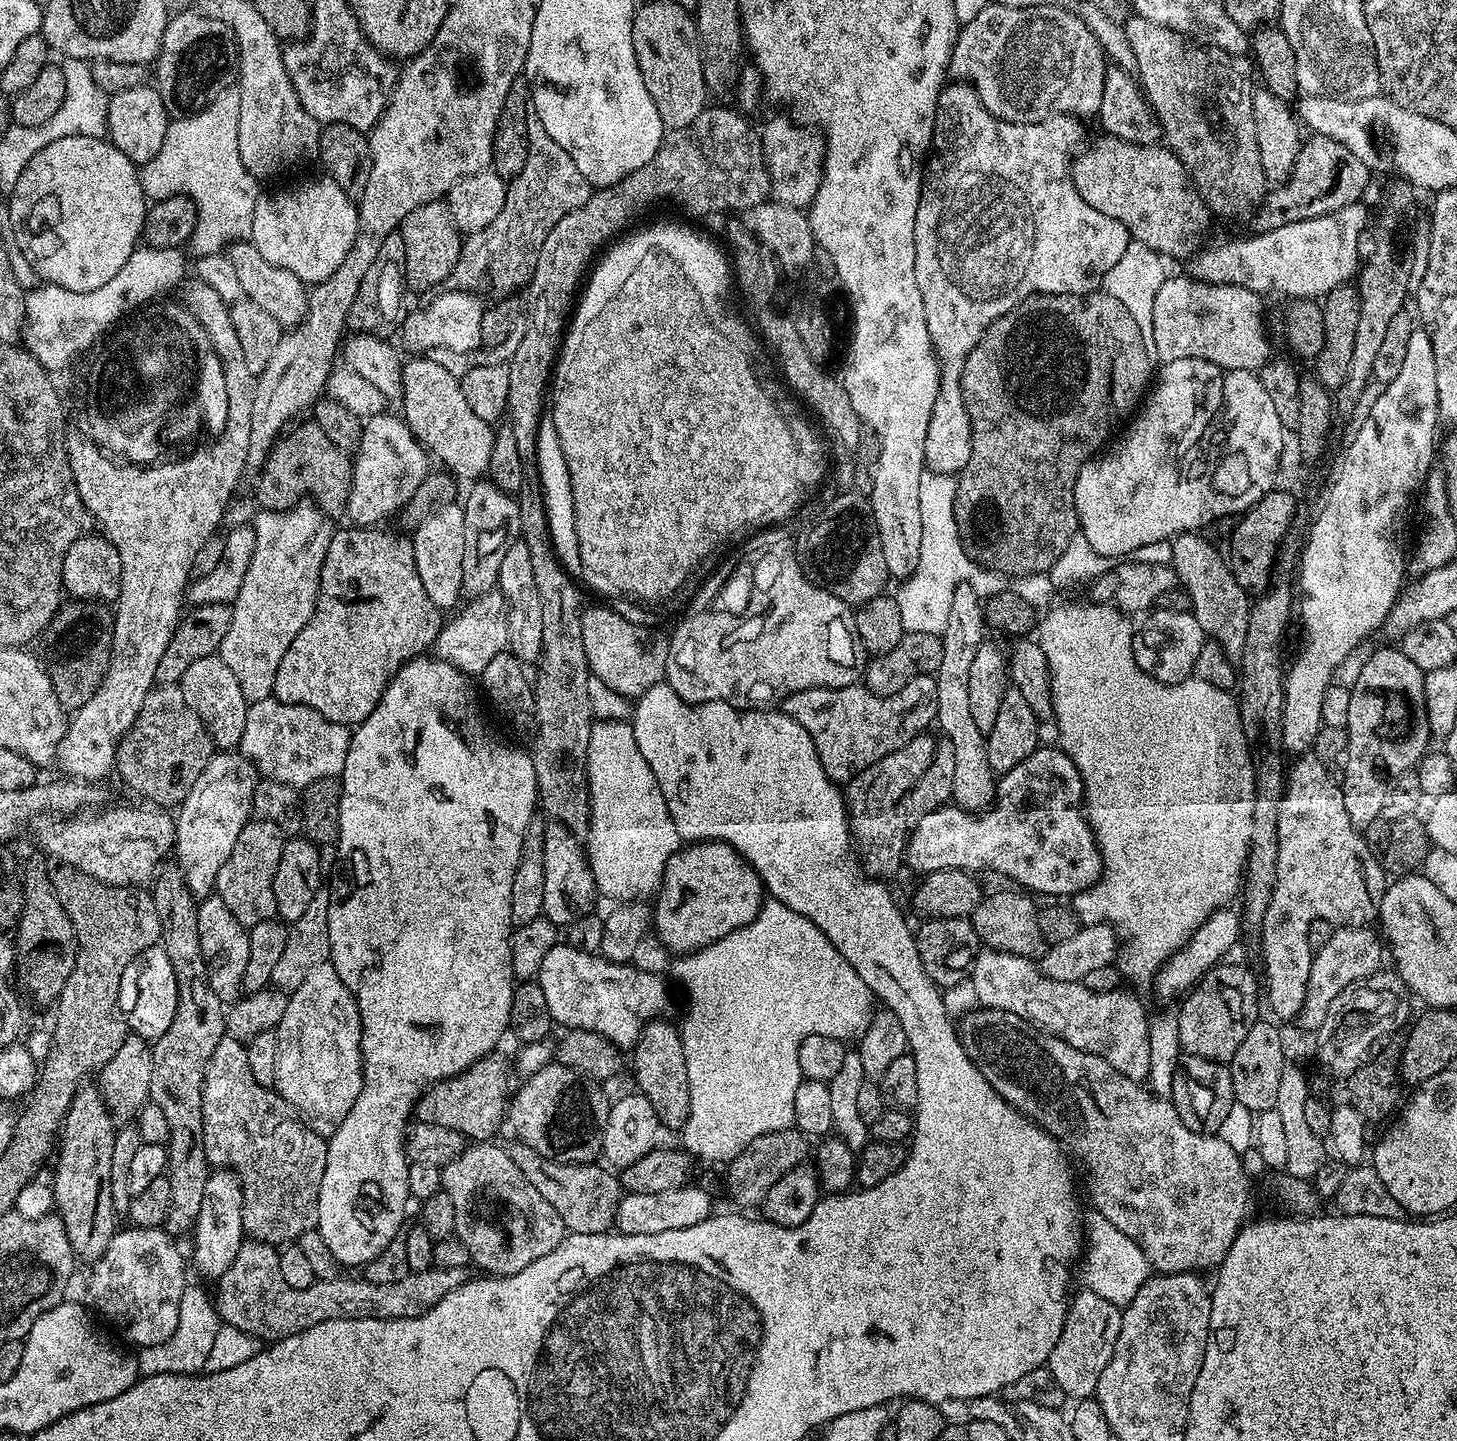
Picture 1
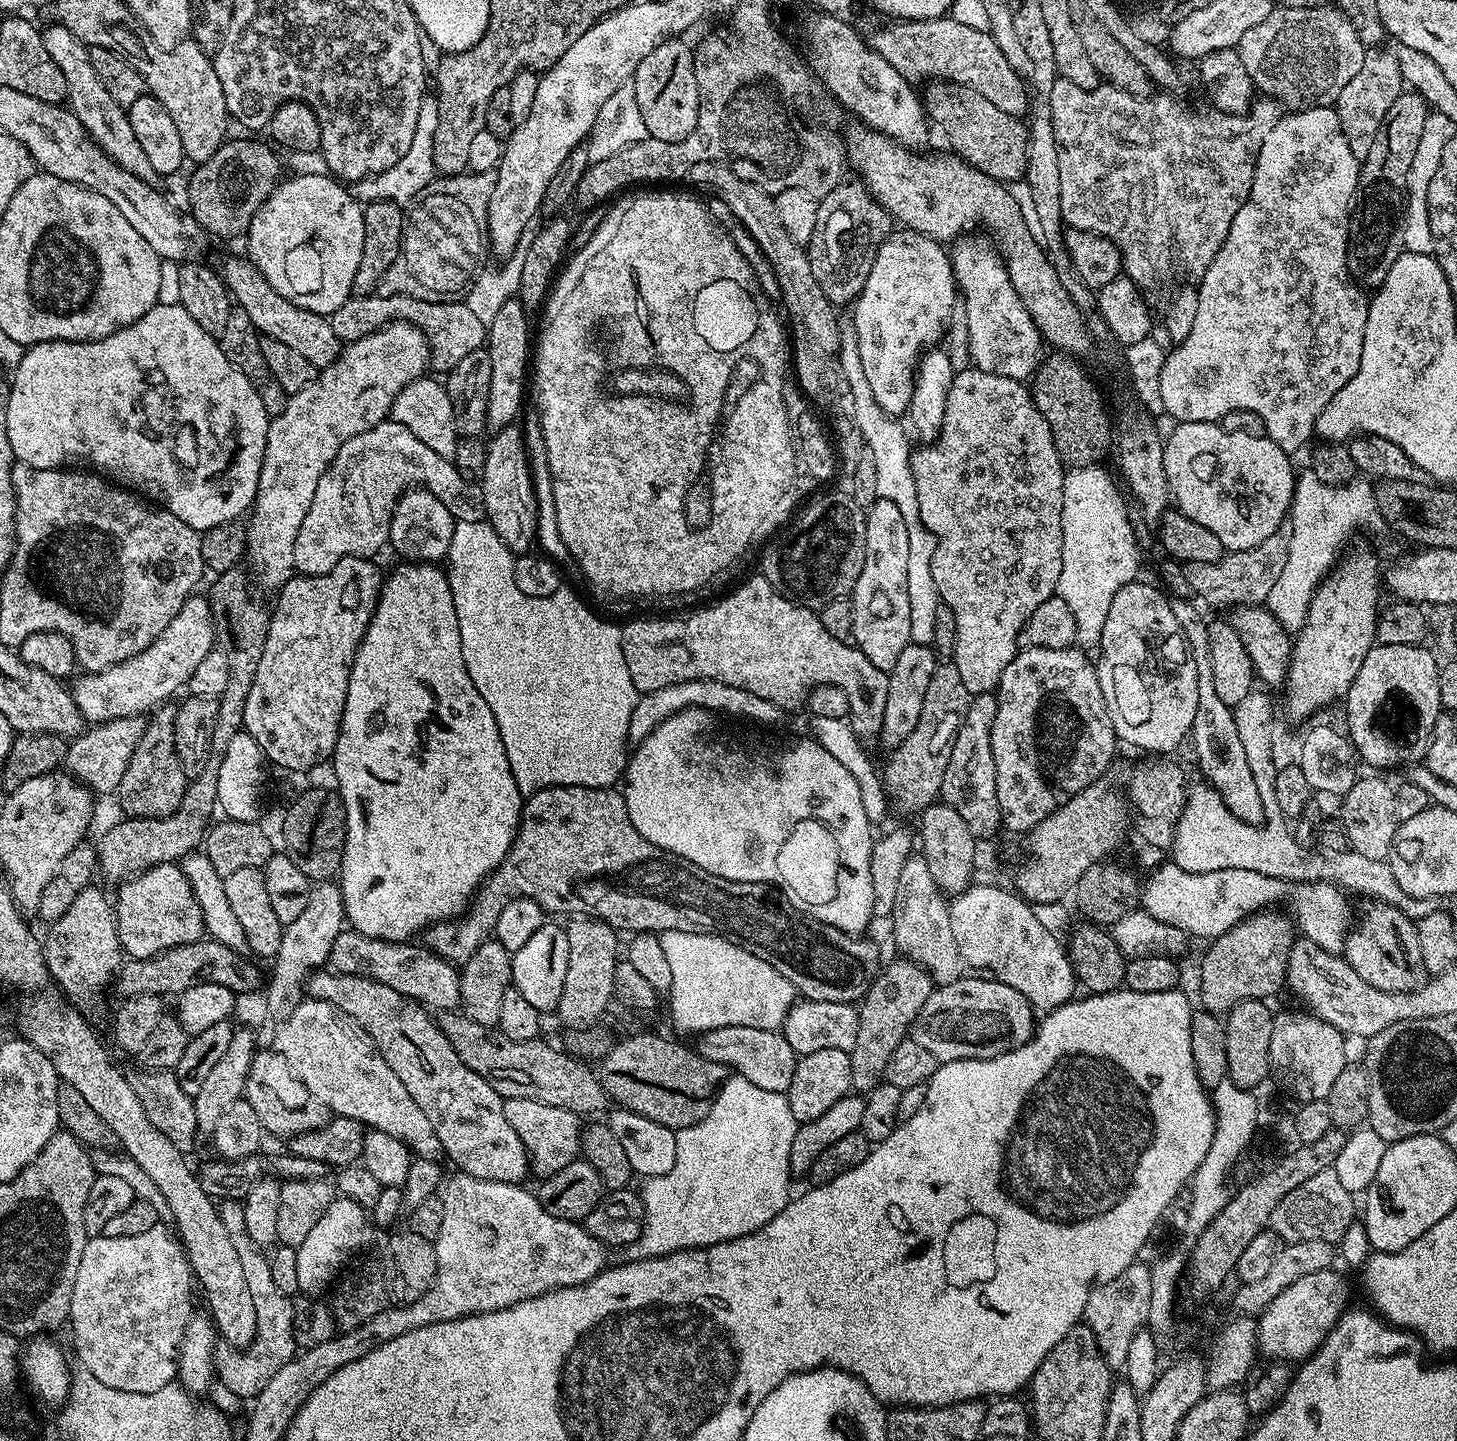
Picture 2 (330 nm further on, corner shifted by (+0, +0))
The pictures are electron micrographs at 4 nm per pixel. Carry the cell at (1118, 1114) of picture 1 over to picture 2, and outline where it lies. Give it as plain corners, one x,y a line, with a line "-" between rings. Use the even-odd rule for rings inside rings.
961,978
933,987
930,998
926,998
926,1006
918,1014
910,1029
910,1039
918,1042
925,1050
934,1054
937,1062
950,1060
989,1060
995,1056
1001,1056
1007,1052
1014,1051
1022,1046
1027,1040
1031,1040
1038,1028
1037,1017
1030,1001
1014,986
1006,986
998,979
985,978

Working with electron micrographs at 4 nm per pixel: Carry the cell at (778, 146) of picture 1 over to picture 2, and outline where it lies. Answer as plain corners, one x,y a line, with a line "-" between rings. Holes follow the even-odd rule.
950,18
900,20
889,24
892,24
889,28
880,28
870,36
871,46
909,82
951,80
978,90
978,94
986,94
1006,114
1023,117
1027,113
1029,90
989,31
974,30
974,26
962,26
962,22

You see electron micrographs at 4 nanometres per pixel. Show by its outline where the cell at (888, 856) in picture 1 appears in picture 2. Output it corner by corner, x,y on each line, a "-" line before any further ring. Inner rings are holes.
937,663
934,674
930,674
930,687
926,690
926,699
922,701
922,714
918,718
918,726
898,747
891,749
888,765
882,768
882,788
888,791
892,804
900,812
913,812
919,814
932,804
937,803
942,790
942,774
946,774
946,762
950,762
950,750
954,738
958,734
958,726
962,726
962,718
966,718
968,703
972,700
973,693
966,690
962,677
958,675
955,663

